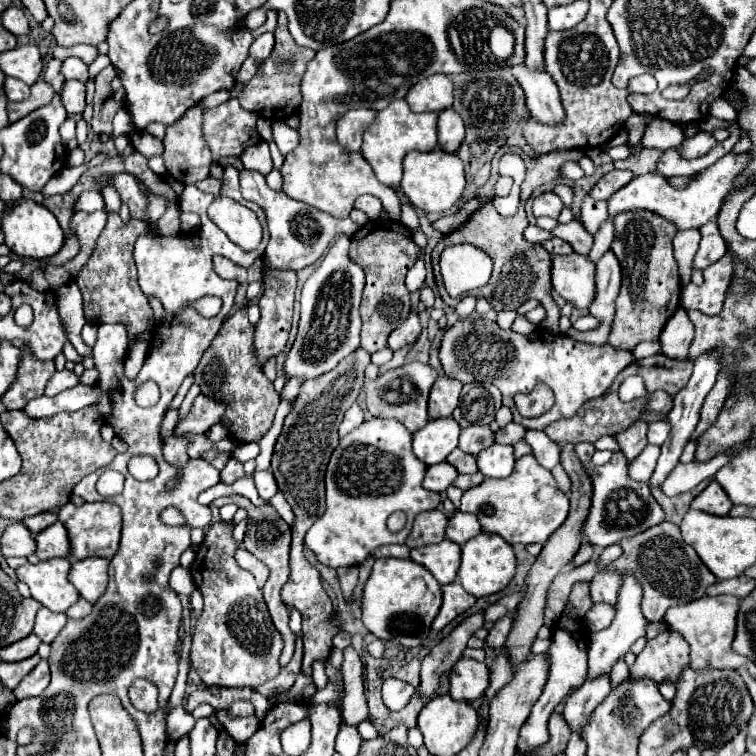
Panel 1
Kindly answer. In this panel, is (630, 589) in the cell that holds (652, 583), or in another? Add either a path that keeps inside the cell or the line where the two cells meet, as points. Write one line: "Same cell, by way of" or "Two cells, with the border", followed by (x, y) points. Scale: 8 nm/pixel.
Two cells, with the border (620, 573), (623, 573), (625, 570), (633, 571), (637, 580), (642, 584), (643, 599), (641, 610), (643, 611), (643, 616), (650, 623)

